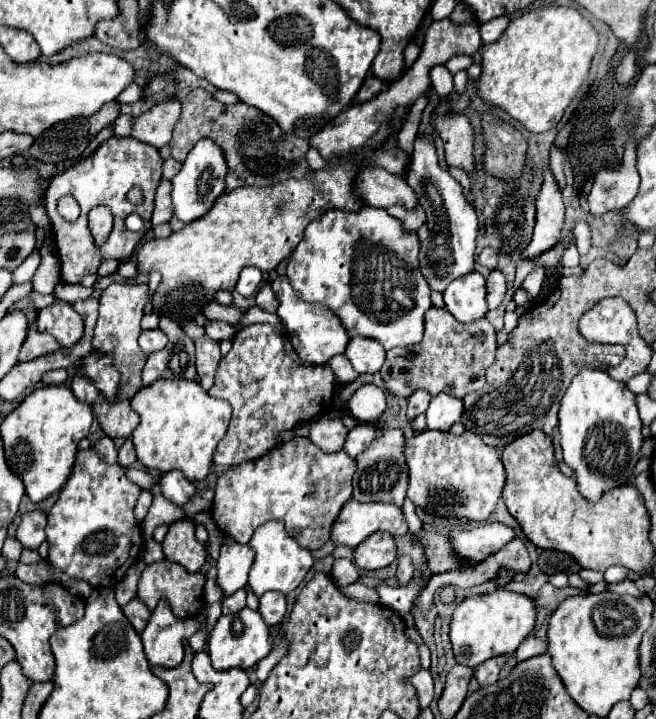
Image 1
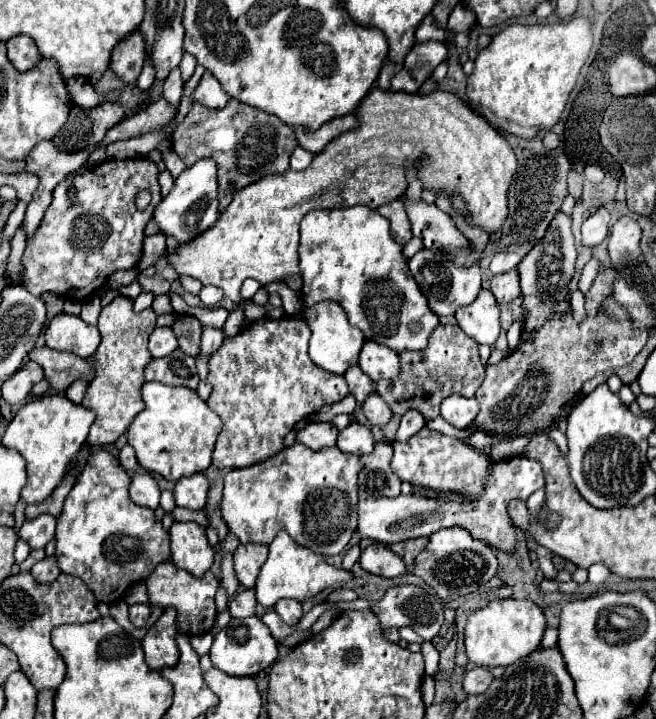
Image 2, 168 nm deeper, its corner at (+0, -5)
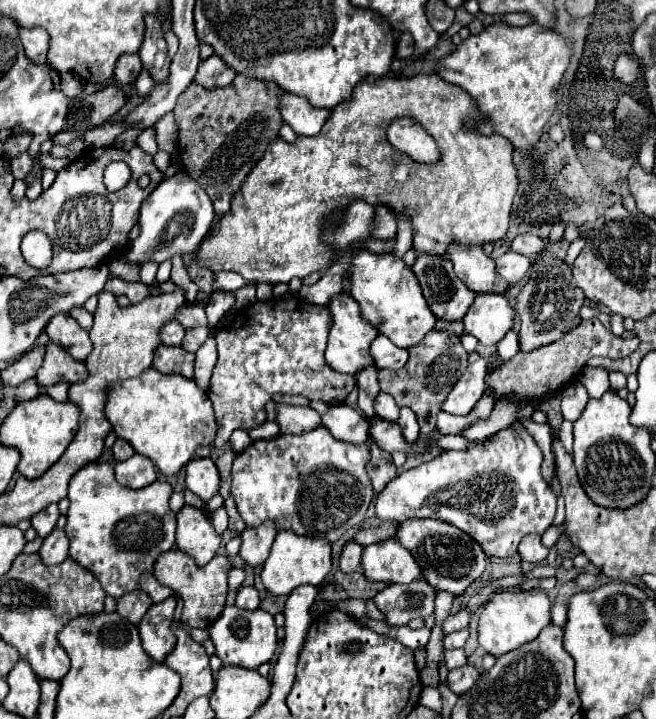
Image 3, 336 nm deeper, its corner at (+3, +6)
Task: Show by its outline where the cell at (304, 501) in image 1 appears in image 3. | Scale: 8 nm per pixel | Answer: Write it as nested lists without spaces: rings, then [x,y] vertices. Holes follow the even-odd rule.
[[[322,425],[312,429],[312,433],[302,435],[278,435],[268,441],[254,441],[246,447],[232,465],[232,495],[236,507],[246,521],[246,527],[258,527],[264,519],[276,523],[278,529],[294,531],[296,535],[338,541],[344,533],[358,527],[366,517],[372,503],[374,491],[366,475],[366,461],[370,461],[370,445],[354,445],[354,461],[350,461],[352,443],[344,443],[332,437]]]

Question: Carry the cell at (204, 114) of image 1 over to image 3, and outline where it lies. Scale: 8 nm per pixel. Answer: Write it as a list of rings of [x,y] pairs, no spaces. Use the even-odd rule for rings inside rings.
[[[240,73],[228,87],[216,89],[204,89],[200,83],[192,81],[192,85],[178,97],[172,113],[178,125],[180,161],[184,171],[188,171],[212,199],[218,219],[230,211],[234,193],[260,161],[268,143],[278,135],[282,125],[278,101],[278,85],[256,81],[256,77],[244,77],[244,73]]]

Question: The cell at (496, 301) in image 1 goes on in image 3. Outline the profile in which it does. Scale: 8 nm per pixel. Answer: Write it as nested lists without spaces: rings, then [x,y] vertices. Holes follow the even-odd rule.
[[[508,251],[504,253],[502,257],[496,259],[496,271],[502,279],[506,279],[510,285],[516,285],[524,275],[526,271],[530,269],[532,261],[516,251]]]

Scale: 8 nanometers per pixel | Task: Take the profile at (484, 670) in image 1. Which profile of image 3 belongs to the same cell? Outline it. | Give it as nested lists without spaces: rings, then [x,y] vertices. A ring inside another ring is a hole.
[[[464,665],[464,667],[452,669],[452,671],[448,673],[448,687],[450,687],[454,693],[462,695],[462,693],[466,693],[466,691],[476,683],[478,677],[480,677],[480,673],[478,673],[472,665]]]

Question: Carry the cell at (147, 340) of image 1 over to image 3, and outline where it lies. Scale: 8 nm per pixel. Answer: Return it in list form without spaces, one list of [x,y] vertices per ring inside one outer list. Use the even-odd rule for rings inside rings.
[[[170,321],[170,323],[164,325],[164,329],[160,331],[160,339],[162,339],[164,345],[180,347],[180,345],[182,345],[182,339],[184,339],[184,333],[186,333],[186,329],[184,329],[178,321]]]

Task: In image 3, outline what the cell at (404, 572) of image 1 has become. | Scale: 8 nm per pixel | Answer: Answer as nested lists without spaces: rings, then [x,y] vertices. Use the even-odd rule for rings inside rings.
[[[414,581],[408,585],[388,585],[374,597],[374,603],[384,613],[388,625],[400,627],[408,625],[410,619],[430,617],[434,597],[436,591],[428,583]]]

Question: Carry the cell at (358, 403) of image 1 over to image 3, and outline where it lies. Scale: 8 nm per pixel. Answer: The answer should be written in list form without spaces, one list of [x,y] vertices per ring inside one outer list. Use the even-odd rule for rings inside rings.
[[[380,393],[380,395],[376,397],[374,409],[376,409],[376,415],[378,415],[380,419],[386,419],[386,421],[392,421],[392,423],[398,421],[400,407],[396,405],[396,401],[394,401],[388,393]]]

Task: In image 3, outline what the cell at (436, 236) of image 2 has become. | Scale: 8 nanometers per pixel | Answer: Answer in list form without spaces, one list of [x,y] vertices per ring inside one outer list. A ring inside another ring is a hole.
[[[450,245],[448,259],[454,265],[454,273],[468,285],[468,289],[474,289],[474,293],[500,293],[504,295],[508,291],[508,283],[496,273],[496,263],[484,255],[480,247],[462,247],[462,245]]]

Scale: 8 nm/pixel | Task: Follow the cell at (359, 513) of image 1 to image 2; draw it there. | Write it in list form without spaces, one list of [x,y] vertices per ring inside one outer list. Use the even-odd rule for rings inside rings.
[[[515,456],[509,460],[495,462],[491,466],[491,476],[487,480],[487,490],[477,500],[435,500],[421,494],[409,494],[409,496],[397,496],[397,498],[367,498],[359,502],[357,508],[357,534],[361,540],[379,540],[385,544],[395,544],[411,538],[431,536],[431,532],[437,532],[441,528],[449,526],[461,526],[471,532],[473,538],[487,542],[489,546],[499,546],[503,550],[513,552],[515,544],[515,528],[507,516],[507,504],[513,498],[527,500],[535,490],[543,488],[545,480],[541,474],[541,466],[535,460],[529,460],[525,456]]]

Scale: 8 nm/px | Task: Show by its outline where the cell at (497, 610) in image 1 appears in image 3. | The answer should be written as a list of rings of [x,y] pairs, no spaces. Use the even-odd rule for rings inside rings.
[[[514,589],[514,591],[494,593],[480,613],[480,621],[478,621],[480,647],[494,657],[502,657],[508,651],[514,651],[520,645],[534,641],[540,635],[540,631],[552,623],[550,605],[552,603],[542,589],[532,589],[532,591]]]

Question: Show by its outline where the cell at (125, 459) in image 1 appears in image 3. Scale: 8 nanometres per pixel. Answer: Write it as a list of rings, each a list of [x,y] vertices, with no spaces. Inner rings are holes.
[[[116,439],[114,447],[112,447],[112,453],[114,453],[114,459],[116,461],[126,461],[126,459],[130,459],[134,455],[134,449],[124,439]]]

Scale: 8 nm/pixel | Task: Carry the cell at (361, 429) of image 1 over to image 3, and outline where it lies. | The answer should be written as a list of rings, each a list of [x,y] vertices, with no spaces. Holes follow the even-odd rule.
[[[338,403],[330,405],[326,413],[320,415],[322,425],[340,441],[350,443],[364,443],[370,439],[368,435],[368,419],[358,415],[352,407]]]

